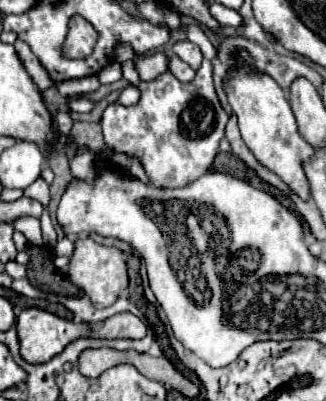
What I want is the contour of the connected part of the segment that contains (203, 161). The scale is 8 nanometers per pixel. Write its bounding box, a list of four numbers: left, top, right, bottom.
[102,60,228,188]

